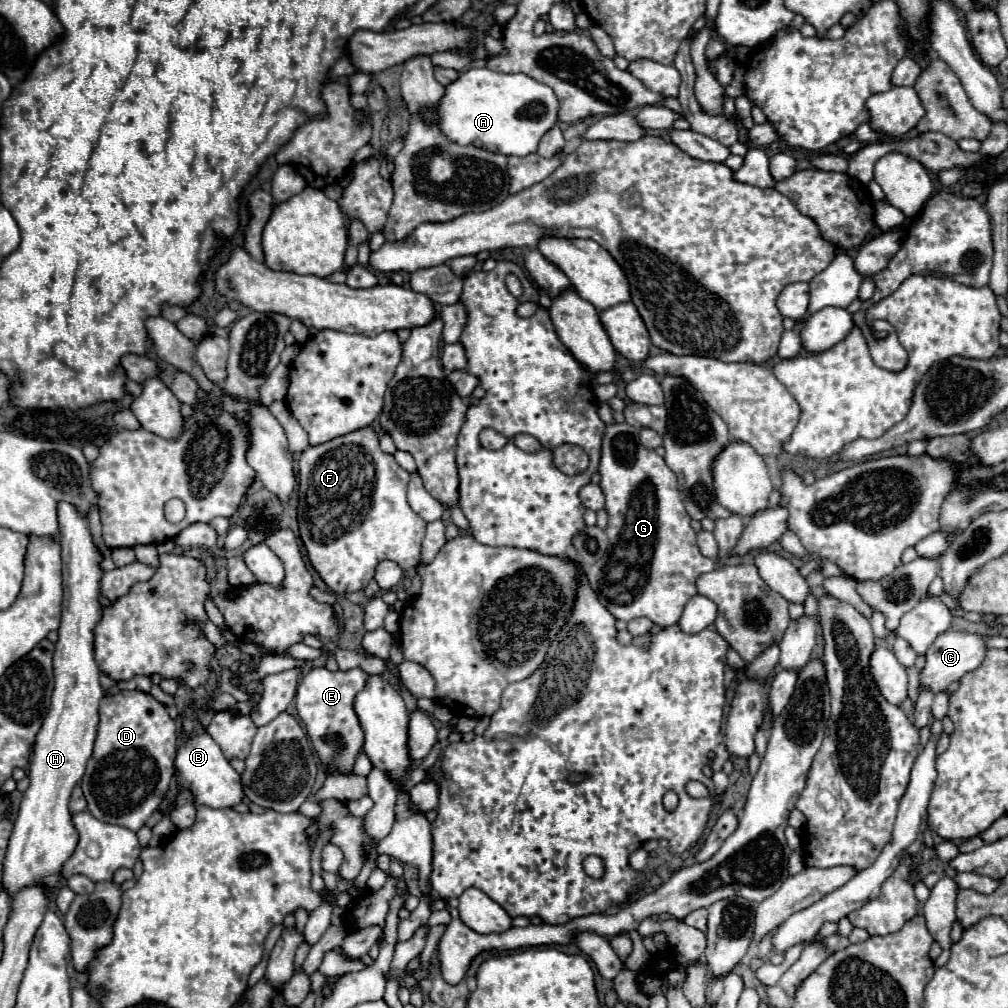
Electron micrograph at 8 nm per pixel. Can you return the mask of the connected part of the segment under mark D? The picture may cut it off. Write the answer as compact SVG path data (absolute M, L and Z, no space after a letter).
M118 692L104 696L100 702L100 728L94 742L94 754L80 780L80 788L88 802L88 812L108 824L126 826L138 832L150 814L160 808L172 776L176 756L176 722L168 716L166 706L146 692Z

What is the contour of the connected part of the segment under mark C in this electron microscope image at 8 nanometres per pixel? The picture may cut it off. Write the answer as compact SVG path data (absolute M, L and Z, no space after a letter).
M954 632L942 634L936 638L936 642L926 652L926 666L920 672L920 688L930 688L934 692L944 690L950 682L960 680L964 674L976 670L984 656L986 656L986 636L984 634L970 634L970 632Z

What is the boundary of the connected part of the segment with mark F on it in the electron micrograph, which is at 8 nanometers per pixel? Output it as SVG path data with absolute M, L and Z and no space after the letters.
M370 426L318 446L308 446L302 452L298 466L300 466L300 488L298 488L300 538L308 550L314 570L336 594L350 594L356 590L364 590L366 584L374 578L374 570L382 560L394 560L402 570L418 566L426 522L410 508L406 500L406 486L410 474L396 464L394 456L388 456L380 450L378 434Z

